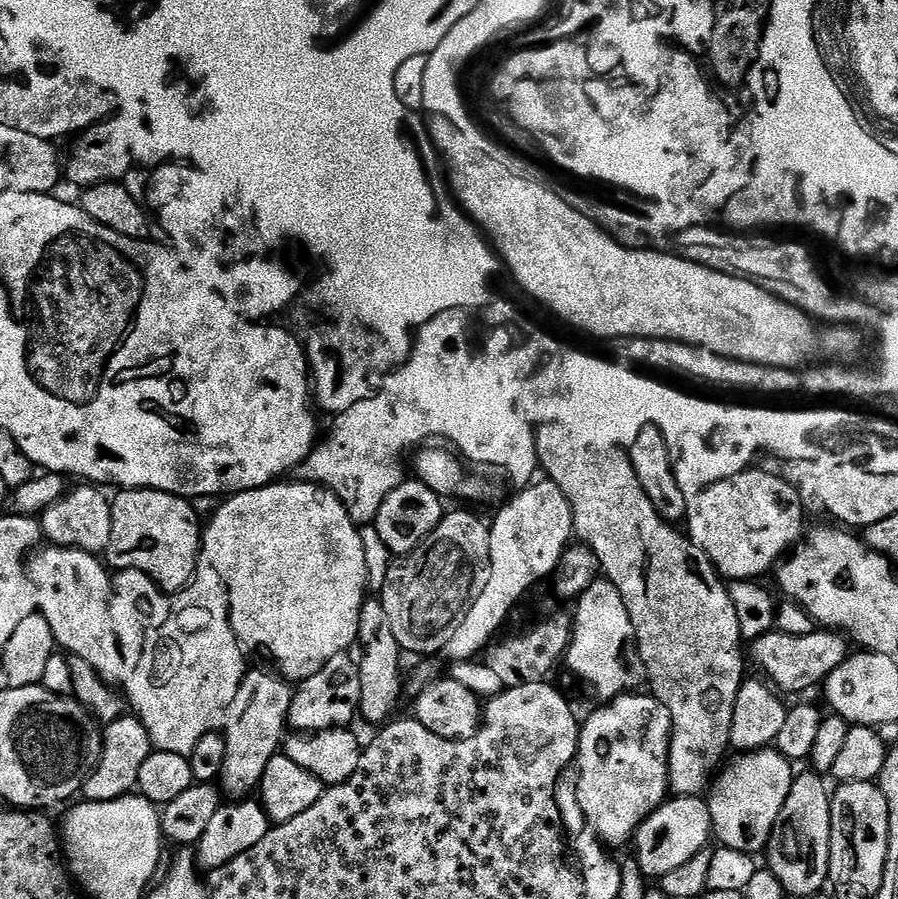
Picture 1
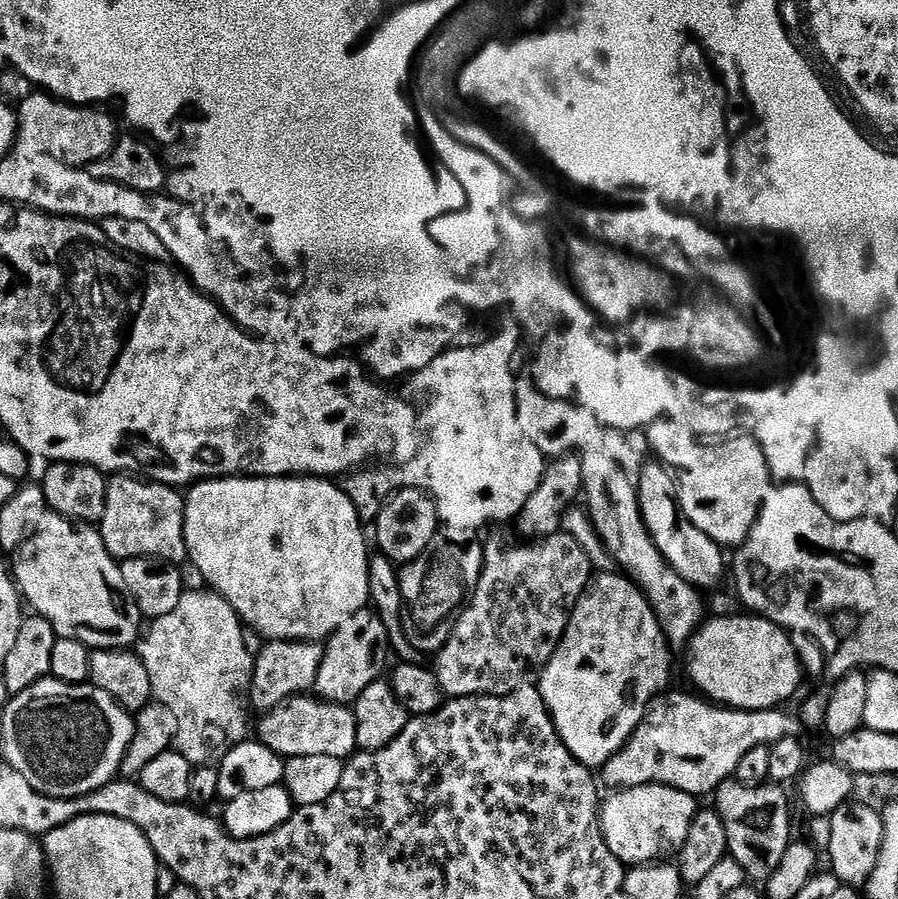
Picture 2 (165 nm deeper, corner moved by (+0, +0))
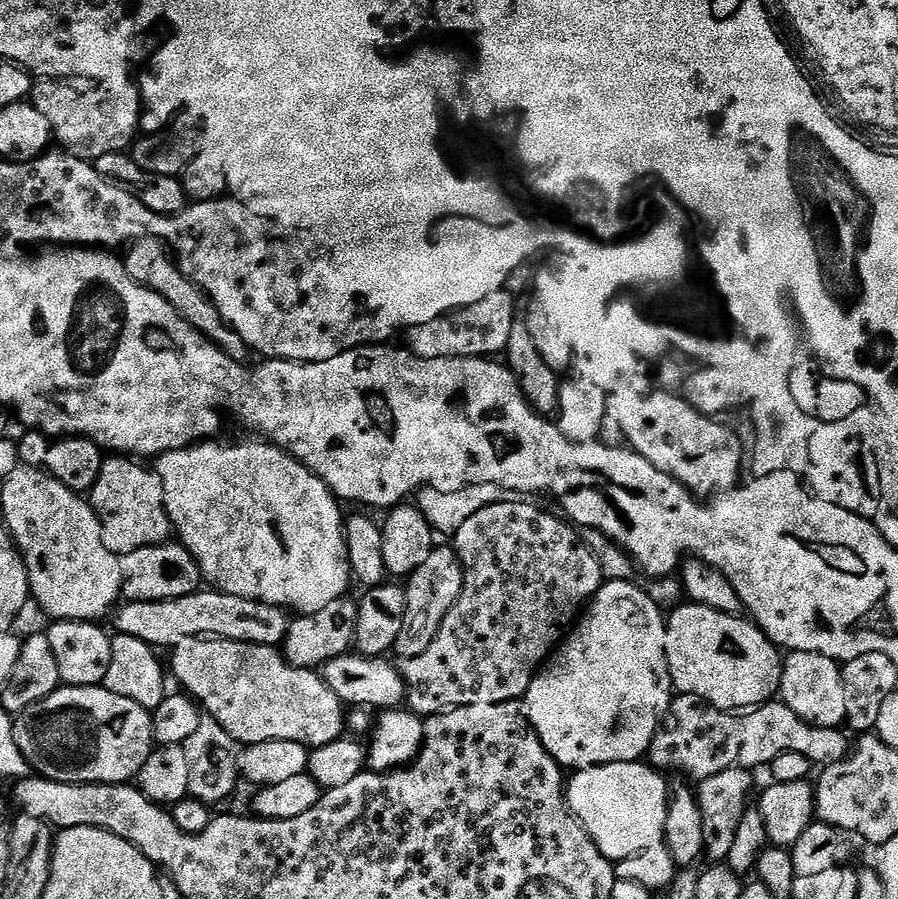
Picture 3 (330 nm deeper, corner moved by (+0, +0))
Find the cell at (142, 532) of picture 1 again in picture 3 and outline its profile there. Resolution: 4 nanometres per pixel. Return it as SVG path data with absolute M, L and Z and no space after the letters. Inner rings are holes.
M116 454L105 459L102 470L98 474L98 482L94 482L90 493L90 503L102 526L102 542L118 557L130 554L134 550L142 550L150 546L165 543L173 535L172 521L168 519L168 511L164 505L164 491L155 471L143 468L143 463L132 458Z

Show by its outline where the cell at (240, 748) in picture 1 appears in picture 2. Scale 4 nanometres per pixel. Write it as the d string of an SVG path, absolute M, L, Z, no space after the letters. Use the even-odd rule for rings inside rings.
M273 640L263 646L265 648L260 653L257 651L254 656L250 689L252 704L257 708L257 713L267 714L273 708L279 708L285 700L311 693L315 689L325 645L310 640Z

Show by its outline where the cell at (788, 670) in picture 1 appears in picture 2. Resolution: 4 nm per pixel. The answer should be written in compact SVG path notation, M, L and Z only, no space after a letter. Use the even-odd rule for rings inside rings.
M740 615L705 619L688 641L688 676L696 683L695 691L717 705L739 708L741 712L761 712L763 708L787 705L784 703L799 690L800 676L802 677L800 659L792 645L791 635L777 624L765 620L763 616Z

